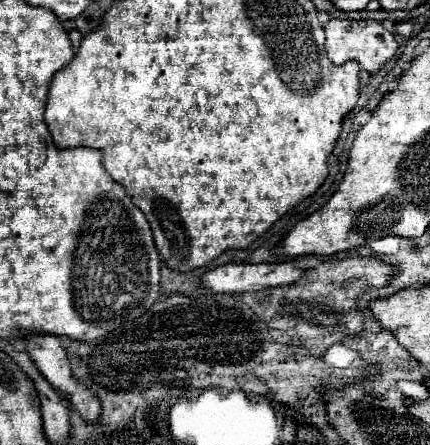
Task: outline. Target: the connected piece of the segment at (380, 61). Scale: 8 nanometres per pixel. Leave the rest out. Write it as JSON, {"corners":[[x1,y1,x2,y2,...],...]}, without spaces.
{"corners":[[329,20,325,26,325,46,327,46,327,56,333,64,341,66,349,60,355,60,361,64,363,70,367,70,369,74,375,74,377,70,381,70,391,58,395,58,399,44,395,40,395,36,381,24,375,20]]}

